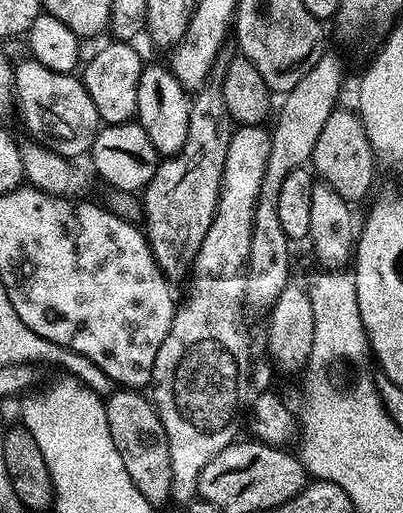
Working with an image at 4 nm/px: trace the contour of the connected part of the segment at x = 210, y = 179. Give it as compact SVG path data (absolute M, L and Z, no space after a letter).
M225 44L218 48L214 64L204 85L190 98L190 128L186 144L177 154L165 157L156 167L156 174L142 191L144 197L144 222L148 246L155 256L160 270L169 283L183 283L191 271L192 262L206 240L206 232L216 214L216 201L220 199L220 188L226 164L226 152L232 139L234 123L222 96L222 73L225 65L238 56L235 45Z

